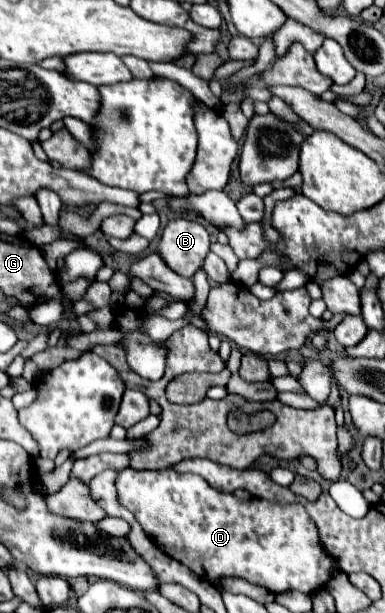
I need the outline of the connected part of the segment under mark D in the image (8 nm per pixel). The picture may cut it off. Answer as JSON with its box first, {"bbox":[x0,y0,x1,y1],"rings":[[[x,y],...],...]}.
{"bbox":[116,467,340,593],"rings":[[[126,467],[118,471],[116,489],[120,505],[128,507],[128,511],[136,515],[136,521],[144,527],[148,539],[152,539],[156,547],[172,555],[172,559],[184,563],[190,571],[194,571],[208,583],[218,583],[218,579],[224,577],[240,577],[272,593],[314,593],[316,589],[326,587],[334,573],[340,573],[338,559],[326,553],[320,543],[318,529],[312,523],[312,517],[308,515],[308,511],[304,511],[300,503],[280,505],[260,497],[244,501],[238,499],[234,493],[224,495],[222,491],[214,491],[214,487],[208,487],[208,481],[200,475],[178,473],[174,469],[136,471],[132,467]]]}

